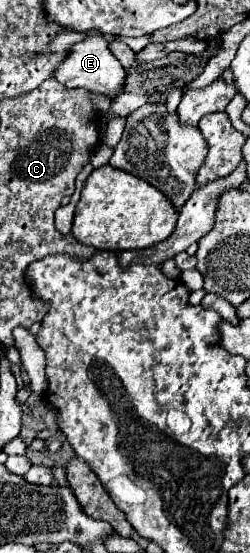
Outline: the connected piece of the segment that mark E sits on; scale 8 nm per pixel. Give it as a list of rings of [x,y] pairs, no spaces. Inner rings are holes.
[[[93,35],[93,37],[87,37],[75,45],[71,45],[65,61],[61,61],[53,73],[53,77],[63,83],[65,87],[85,87],[87,91],[93,91],[93,93],[101,93],[101,95],[109,95],[113,91],[117,91],[127,73],[123,69],[123,65],[111,55],[109,47],[107,47],[107,41],[105,37],[101,35]]]

